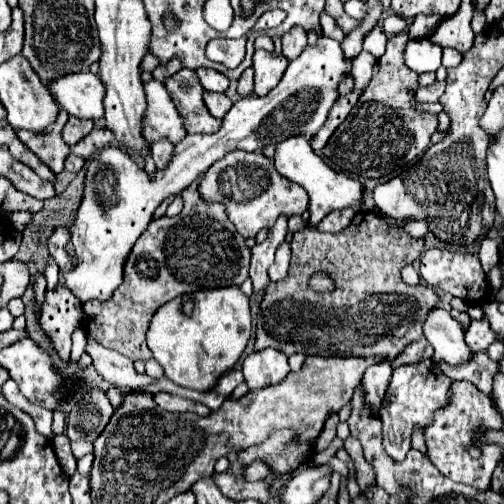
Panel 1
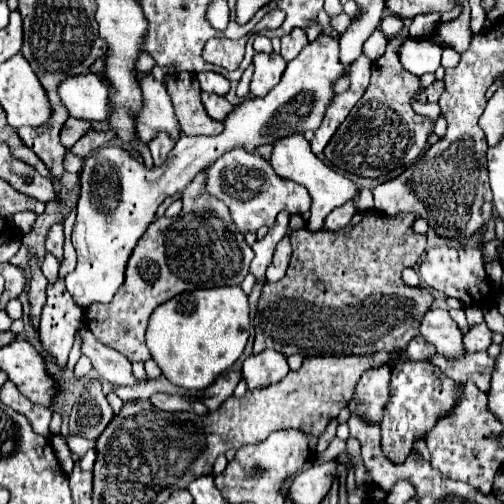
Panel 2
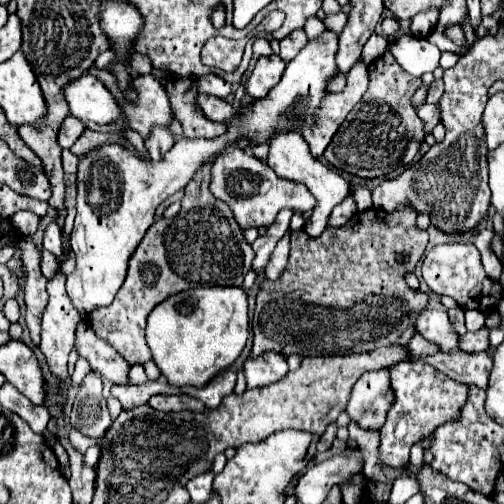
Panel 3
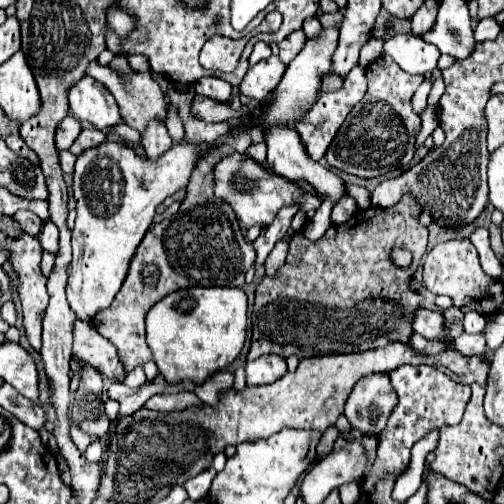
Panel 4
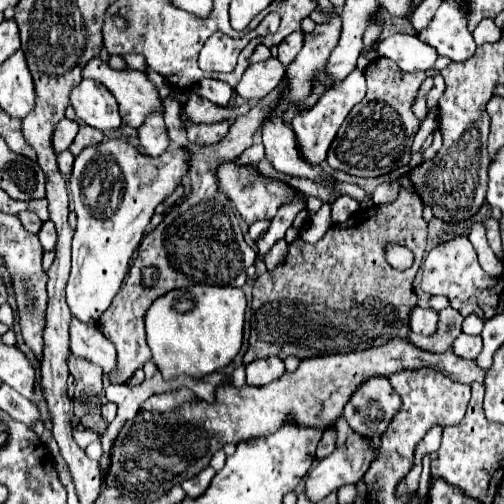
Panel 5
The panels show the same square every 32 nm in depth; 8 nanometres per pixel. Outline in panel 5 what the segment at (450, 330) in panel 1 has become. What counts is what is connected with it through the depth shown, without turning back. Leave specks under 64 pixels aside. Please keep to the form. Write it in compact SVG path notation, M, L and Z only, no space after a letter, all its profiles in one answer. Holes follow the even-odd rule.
M414 308L410 314L410 328L412 332L424 334L424 336L434 336L438 330L438 312L436 310L426 310L426 308Z

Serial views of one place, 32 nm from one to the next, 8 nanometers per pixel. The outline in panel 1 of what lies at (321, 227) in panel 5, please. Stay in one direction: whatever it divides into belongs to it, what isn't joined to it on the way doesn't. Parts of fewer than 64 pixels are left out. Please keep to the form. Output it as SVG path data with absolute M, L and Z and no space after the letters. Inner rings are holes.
M294 136L294 138L280 142L276 146L274 164L276 164L276 170L284 178L300 184L308 192L308 198L310 198L310 206L308 206L310 222L308 224L310 226L320 222L332 210L342 210L342 208L352 208L354 212L364 210L364 200L362 200L364 198L364 186L358 180L352 180L352 178L332 170L330 166L326 166L324 160L310 148L310 144L306 142L304 136Z

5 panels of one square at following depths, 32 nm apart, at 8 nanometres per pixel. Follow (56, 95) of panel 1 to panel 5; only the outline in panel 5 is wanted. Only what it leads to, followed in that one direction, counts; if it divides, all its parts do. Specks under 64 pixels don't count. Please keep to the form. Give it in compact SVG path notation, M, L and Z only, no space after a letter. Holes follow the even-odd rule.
M82 80L70 92L70 104L76 116L92 128L116 130L120 126L120 114L114 96L96 80Z

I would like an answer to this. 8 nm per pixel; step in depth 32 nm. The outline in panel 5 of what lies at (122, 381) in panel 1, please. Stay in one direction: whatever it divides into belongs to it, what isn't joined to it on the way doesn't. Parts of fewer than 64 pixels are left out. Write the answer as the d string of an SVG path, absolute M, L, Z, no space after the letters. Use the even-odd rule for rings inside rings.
M74 318L70 324L70 350L72 354L100 366L108 376L116 370L116 348L104 338L96 324L84 324Z

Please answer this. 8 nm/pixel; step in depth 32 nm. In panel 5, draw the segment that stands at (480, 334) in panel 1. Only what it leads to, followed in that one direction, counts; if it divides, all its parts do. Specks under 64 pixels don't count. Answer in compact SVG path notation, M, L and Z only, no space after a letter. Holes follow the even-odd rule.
M460 334L454 344L452 350L462 356L462 358L476 358L482 352L482 336L468 336L468 334Z

